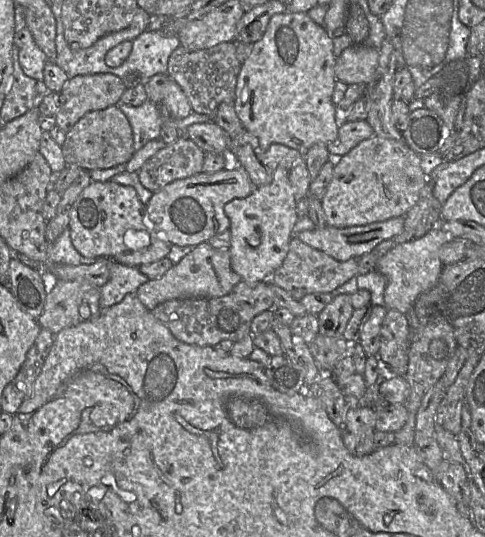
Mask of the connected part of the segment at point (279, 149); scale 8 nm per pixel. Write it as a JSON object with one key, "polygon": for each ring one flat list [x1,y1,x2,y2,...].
{"polygon":[[246,130,230,138,230,152,256,187,271,183,278,166,290,171,297,161,304,158,301,152,283,144,271,144,264,151,258,139]]}

